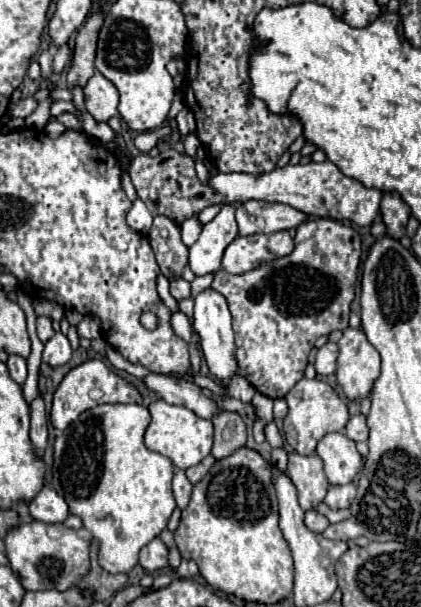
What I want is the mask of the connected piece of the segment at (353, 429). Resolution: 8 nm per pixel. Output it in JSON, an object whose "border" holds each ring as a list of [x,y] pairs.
{"border":[[[357,414],[357,416],[351,416],[349,424],[345,426],[345,434],[355,440],[355,442],[361,442],[361,440],[367,440],[369,436],[369,428],[367,428],[367,422],[365,422],[365,416],[363,414]]]}

